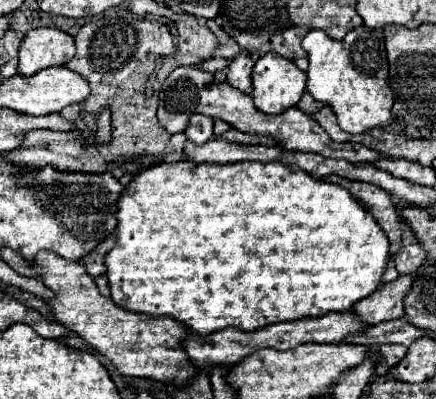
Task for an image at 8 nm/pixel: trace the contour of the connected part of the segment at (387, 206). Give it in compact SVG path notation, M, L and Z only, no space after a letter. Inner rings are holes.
M329 175L325 177L325 181L331 181L343 189L347 189L351 193L353 199L357 199L357 203L361 203L361 207L381 225L381 229L387 233L389 241L391 241L391 249L389 255L395 255L401 247L401 217L397 213L397 205L393 205L391 195L387 191L381 191L381 187L373 187L371 183L357 183L357 181L349 181L349 179L341 179L337 175Z

